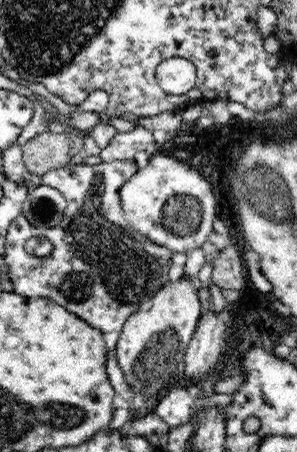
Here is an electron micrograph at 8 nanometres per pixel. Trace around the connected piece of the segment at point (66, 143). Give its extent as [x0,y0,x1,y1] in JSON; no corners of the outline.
[22,131,83,176]

